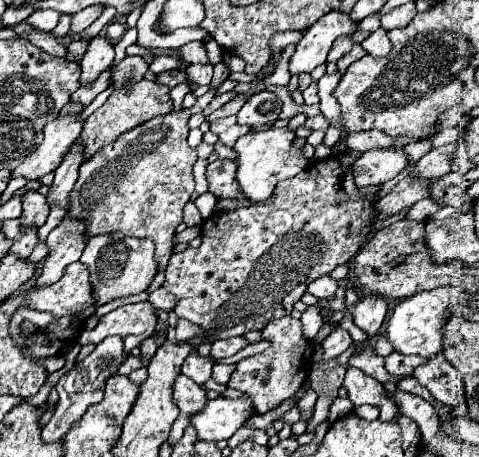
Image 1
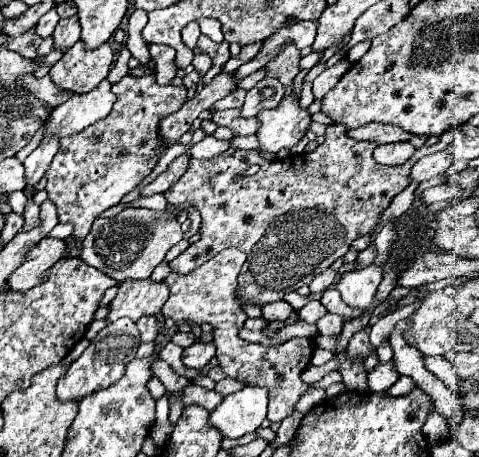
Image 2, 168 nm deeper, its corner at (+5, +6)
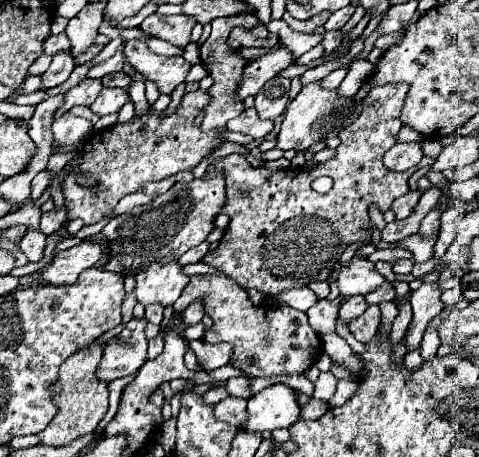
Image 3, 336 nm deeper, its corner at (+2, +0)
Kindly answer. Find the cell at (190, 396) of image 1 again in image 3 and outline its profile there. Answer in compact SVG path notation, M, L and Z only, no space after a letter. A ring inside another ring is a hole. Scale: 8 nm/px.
M229 396L223 402L215 404L215 416L241 430L241 426L247 424L247 400Z

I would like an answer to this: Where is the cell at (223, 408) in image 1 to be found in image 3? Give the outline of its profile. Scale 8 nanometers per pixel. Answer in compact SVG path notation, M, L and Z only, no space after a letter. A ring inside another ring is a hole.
M275 384L257 392L249 400L247 410L249 420L245 430L249 432L273 432L277 428L289 428L301 420L301 406L297 396L285 384Z

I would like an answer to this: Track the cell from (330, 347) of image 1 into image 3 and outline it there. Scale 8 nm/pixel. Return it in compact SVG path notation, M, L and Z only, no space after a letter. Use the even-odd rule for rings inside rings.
M335 298L335 300L317 300L305 314L309 318L309 326L317 334L329 334L335 332L335 318L339 314L339 306L347 302L347 298Z

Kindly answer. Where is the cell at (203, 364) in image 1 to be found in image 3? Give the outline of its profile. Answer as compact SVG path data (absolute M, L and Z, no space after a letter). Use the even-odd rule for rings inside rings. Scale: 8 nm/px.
M193 340L189 342L189 348L195 352L203 370L215 370L229 364L233 354L233 346L229 344L209 344L205 340Z

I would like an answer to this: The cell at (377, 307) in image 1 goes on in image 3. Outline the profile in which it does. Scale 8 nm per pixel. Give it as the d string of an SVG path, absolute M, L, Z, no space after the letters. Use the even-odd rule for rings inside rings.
M355 254L345 266L339 268L337 284L341 290L341 296L355 296L355 294L367 294L381 286L385 278L375 270L375 264L367 260L363 254Z

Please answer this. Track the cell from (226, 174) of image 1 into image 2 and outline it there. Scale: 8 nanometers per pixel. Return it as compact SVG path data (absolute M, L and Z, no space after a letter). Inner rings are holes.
M328 126L324 134L326 136L324 144L320 144L314 152L288 156L286 160L266 160L260 156L258 150L236 150L236 148L228 148L226 152L210 160L192 158L184 176L172 188L168 188L164 196L170 204L174 200L176 204L180 204L178 200L184 200L180 206L192 204L200 210L202 238L190 244L176 260L170 262L170 272L188 274L198 266L202 266L204 262L208 262L208 258L212 258L216 252L224 248L238 248L248 254L248 260L244 262L242 272L238 276L238 288L236 288L238 302L256 304L256 306L278 302L288 292L308 286L314 276L324 272L334 260L342 258L356 238L372 232L374 226L378 224L380 212L390 204L390 200L398 192L402 192L408 186L406 176L412 164L422 156L444 150L446 144L450 144L450 140L454 140L460 134L462 134L460 128L446 130L440 136L438 144L430 148L418 148L410 160L392 168L374 164L372 160L372 152L376 148L374 142L358 142L350 138L346 130L340 126ZM252 164L258 164L260 170L254 176L244 176L244 172Z

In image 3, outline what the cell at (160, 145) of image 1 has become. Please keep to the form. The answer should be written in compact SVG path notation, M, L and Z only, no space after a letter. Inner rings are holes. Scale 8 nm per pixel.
M281 46L281 48L273 50L271 54L265 54L257 60L249 62L249 66L245 68L245 78L237 90L237 96L241 100L245 100L247 96L255 96L267 80L279 76L279 72L289 68L291 64L295 64L295 60L297 58L285 46Z

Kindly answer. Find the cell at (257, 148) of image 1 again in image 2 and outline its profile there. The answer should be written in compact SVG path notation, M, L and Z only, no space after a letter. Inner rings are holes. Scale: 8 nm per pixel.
M290 94L278 108L262 110L258 116L256 138L260 142L260 152L278 154L280 150L290 150L308 132L310 114L298 106L298 100Z

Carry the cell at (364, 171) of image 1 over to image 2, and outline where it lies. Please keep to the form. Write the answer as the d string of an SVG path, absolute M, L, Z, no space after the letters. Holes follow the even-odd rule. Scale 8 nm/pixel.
M396 142L396 144L382 144L374 150L374 160L384 166L398 166L406 162L414 154L414 146L410 142Z

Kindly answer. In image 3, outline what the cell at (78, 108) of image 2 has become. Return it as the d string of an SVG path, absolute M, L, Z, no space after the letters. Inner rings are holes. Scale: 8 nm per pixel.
M103 88L101 94L97 96L97 100L93 102L91 110L99 116L113 114L113 112L119 112L127 100L129 100L127 90L123 90L123 88Z

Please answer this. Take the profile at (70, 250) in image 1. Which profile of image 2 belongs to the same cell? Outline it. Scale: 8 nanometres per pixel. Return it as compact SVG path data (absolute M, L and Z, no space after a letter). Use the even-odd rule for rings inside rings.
M132 74L112 84L112 92L116 94L116 102L110 114L76 136L62 138L60 150L46 170L48 198L56 204L60 222L74 226L72 238L76 242L88 236L92 222L104 210L116 206L122 196L152 172L158 156L164 152L162 142L156 138L158 120L160 116L176 112L188 98L184 86L160 86L154 76L136 78Z

